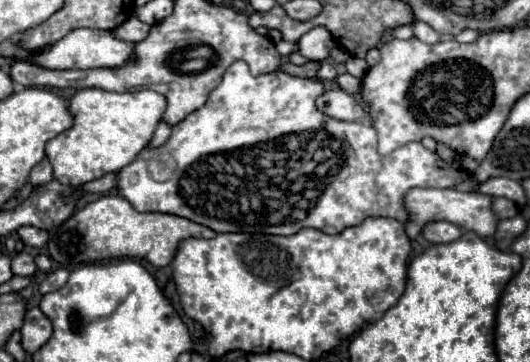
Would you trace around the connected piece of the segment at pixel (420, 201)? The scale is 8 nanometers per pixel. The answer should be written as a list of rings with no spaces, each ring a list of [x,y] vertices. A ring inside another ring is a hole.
[[[410,189],[404,197],[406,211],[410,213],[410,221],[406,221],[406,235],[410,239],[416,239],[416,235],[422,231],[422,225],[426,221],[450,221],[452,225],[458,225],[464,231],[474,231],[480,237],[490,237],[496,231],[496,215],[490,211],[492,197],[480,195],[480,193],[462,193],[456,189]]]

